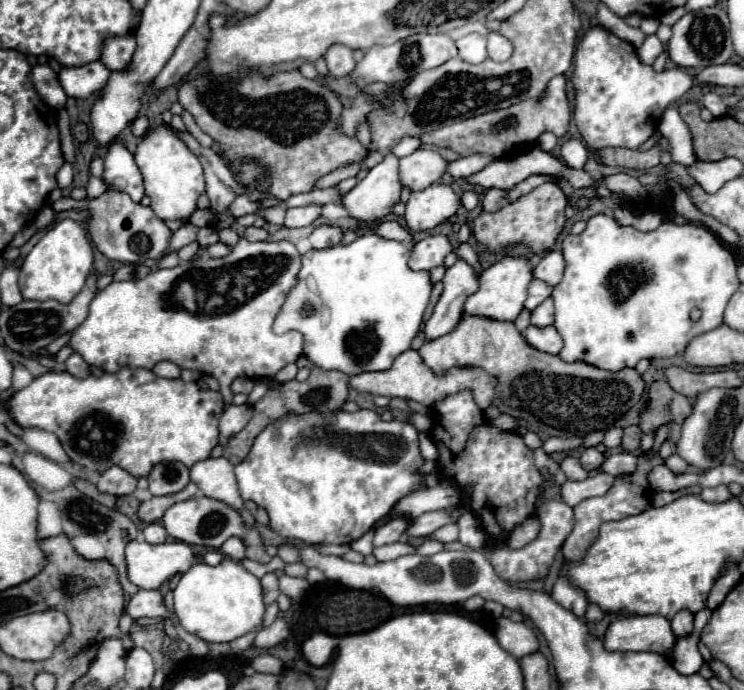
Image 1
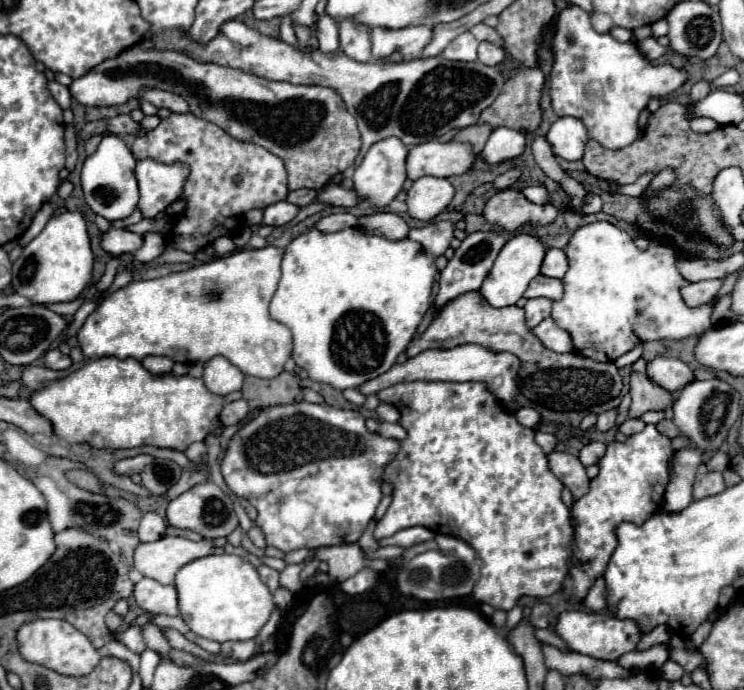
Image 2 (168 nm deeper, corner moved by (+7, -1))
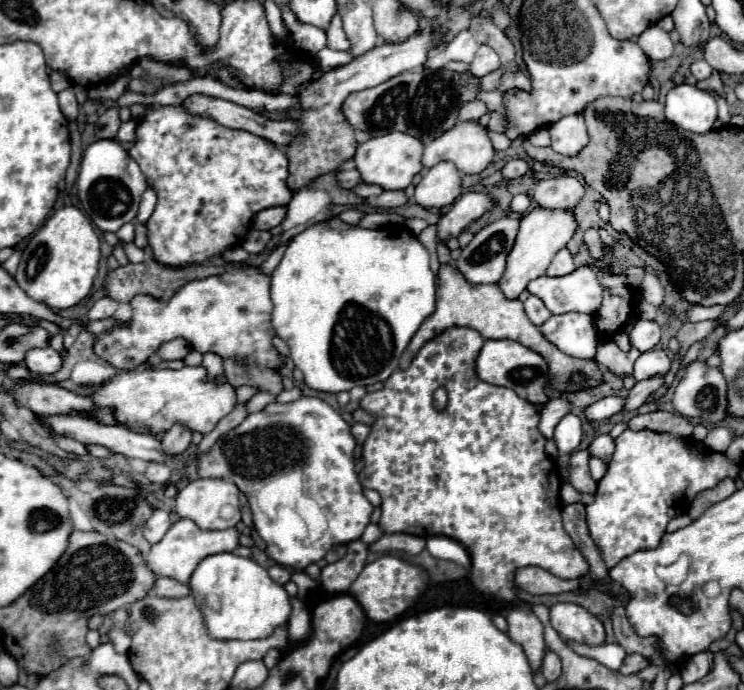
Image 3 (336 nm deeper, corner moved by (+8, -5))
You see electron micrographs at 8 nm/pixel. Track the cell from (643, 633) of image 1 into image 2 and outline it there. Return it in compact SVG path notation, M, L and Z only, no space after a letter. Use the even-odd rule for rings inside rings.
M563 611L563 613L559 613L555 633L573 651L595 657L595 659L609 659L609 661L617 661L623 653L635 651L635 645L643 635L643 631L631 619L617 619L615 615L603 615L603 613L593 613L593 611Z

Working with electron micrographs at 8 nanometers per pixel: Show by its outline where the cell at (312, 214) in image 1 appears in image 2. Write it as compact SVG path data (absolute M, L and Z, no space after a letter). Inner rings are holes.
M279 201L273 203L269 207L263 209L263 225L273 225L273 227L281 227L285 223L289 223L295 215L297 215L299 207L289 203L289 201Z

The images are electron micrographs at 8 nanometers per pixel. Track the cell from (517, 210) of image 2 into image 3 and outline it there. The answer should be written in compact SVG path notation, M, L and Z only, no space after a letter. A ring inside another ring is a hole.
M556 177L538 181L532 199L542 209L572 209L584 195L584 187L576 177Z

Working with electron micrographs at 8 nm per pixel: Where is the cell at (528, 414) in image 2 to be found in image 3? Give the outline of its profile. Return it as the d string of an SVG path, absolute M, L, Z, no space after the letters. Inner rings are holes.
M548 401L542 409L540 409L540 423L538 429L546 439L552 439L554 427L558 425L558 421L568 413L568 403L566 401Z

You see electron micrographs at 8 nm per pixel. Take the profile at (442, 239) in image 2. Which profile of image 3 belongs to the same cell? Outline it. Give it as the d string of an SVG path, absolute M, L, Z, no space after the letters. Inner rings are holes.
M464 193L452 209L440 217L436 225L436 239L446 243L450 237L458 237L474 219L484 215L492 207L492 199L484 193Z

